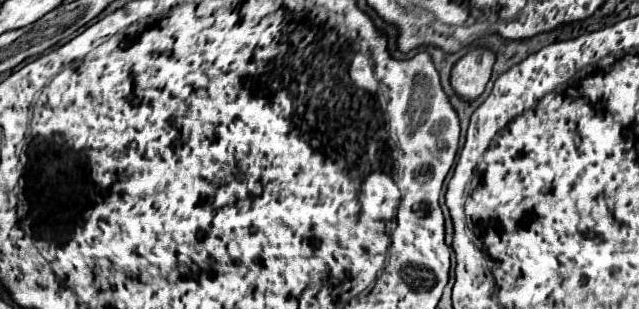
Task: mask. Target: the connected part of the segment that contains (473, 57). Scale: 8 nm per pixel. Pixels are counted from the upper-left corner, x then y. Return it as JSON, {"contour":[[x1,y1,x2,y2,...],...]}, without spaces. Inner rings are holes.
{"contour":[[473,50,465,54,451,72,451,86,455,94,465,102,477,100,491,78,493,62,495,54,489,50]]}

